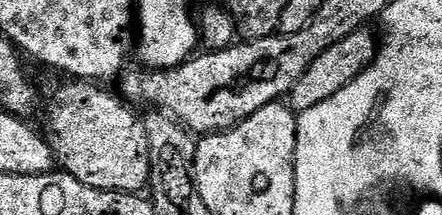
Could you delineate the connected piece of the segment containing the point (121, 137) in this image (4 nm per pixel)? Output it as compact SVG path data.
M79 78L65 81L48 96L52 109L48 112L46 139L55 163L94 190L143 193L149 187L150 174L143 119L136 117L119 95L111 96L99 83Z

